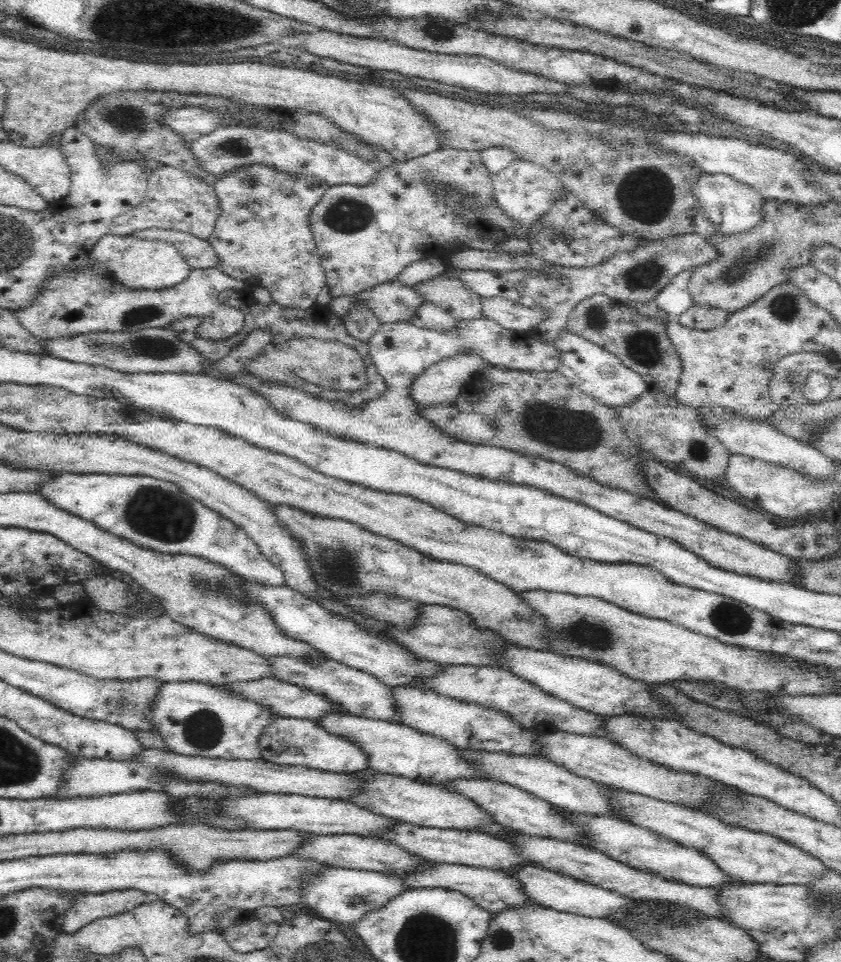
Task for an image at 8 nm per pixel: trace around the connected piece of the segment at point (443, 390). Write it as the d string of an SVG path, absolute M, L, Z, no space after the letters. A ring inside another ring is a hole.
M457 354L447 359L441 360L431 367L428 367L422 374L417 375L408 384L408 393L418 405L436 406L436 404L448 404L448 400L454 400L458 392L476 375L478 370L484 370L488 363L476 355Z

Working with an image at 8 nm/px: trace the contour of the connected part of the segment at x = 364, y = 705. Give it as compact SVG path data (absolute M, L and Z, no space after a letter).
M269 657L269 661L279 681L304 686L309 690L324 694L324 697L328 697L332 703L342 705L344 709L347 709L350 715L402 725L393 689L370 673L350 668L332 659L314 667L311 667L308 662L290 657Z

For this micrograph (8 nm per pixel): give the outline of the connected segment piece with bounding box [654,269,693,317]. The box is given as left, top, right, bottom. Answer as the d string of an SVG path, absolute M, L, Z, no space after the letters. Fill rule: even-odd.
M692 269L677 274L666 288L655 296L656 304L665 313L678 317L693 305L688 288L690 274L692 274Z

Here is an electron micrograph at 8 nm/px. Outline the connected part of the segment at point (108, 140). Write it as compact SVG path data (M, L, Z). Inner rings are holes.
M144 91L114 92L114 94L97 97L77 117L76 127L80 132L89 136L95 144L114 148L115 152L120 154L130 153L132 158L161 162L208 183L209 172L200 168L197 158L190 152L188 143L162 121L162 116L171 108L152 104L148 100L149 97L150 94Z

